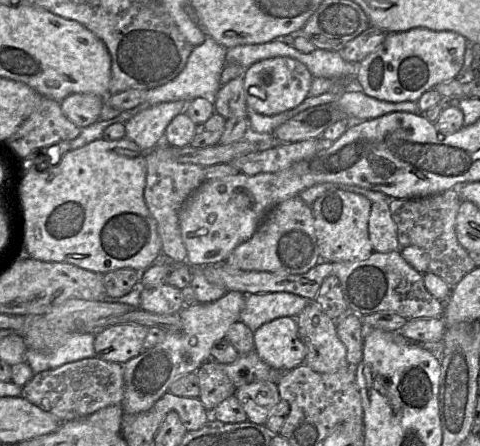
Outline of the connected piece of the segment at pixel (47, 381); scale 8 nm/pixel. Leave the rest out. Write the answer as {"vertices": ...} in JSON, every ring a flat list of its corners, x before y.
{"vertices":[[86,358,40,372,22,387,21,397,53,415,60,422,73,421,124,400,124,370,120,363]]}

